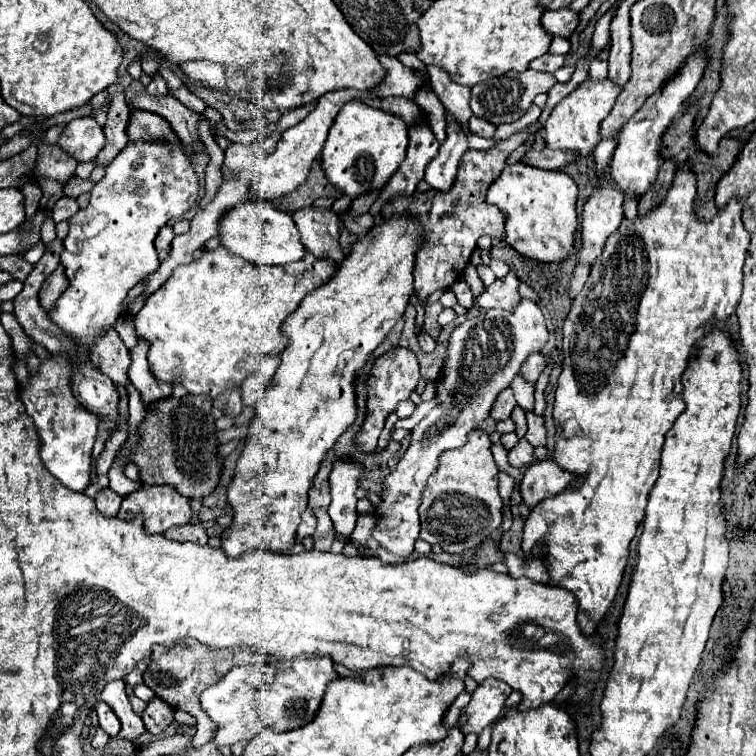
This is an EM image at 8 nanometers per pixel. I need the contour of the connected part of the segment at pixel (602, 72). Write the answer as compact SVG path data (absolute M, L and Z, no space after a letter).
M608 47L602 49L592 61L590 61L590 77L602 79L608 75Z

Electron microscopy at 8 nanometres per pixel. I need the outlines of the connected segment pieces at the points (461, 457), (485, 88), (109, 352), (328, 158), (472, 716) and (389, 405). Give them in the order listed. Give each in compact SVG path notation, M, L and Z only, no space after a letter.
M474 429L468 443L440 455L438 469L430 475L422 493L420 537L430 545L440 545L446 553L464 553L478 547L502 525L502 497L498 493L498 465L492 457L490 435Z
M526 69L522 73L520 71L508 71L500 77L492 77L484 83L474 85L470 107L472 107L476 117L486 119L494 125L512 123L512 121L518 121L528 111L528 107L532 105L532 101L538 93L548 93L548 89L554 83L556 83L556 77L548 75L548 73L540 73L540 71L532 71L532 69Z
M108 329L90 349L90 361L96 369L108 375L116 385L128 385L128 367L132 363L130 351L114 329Z
M348 101L334 119L320 161L328 181L350 199L380 191L404 161L408 149L408 125L382 109L362 101Z
M486 679L484 683L480 683L472 693L470 703L462 709L462 717L466 717L466 723L458 723L460 731L480 735L484 727L492 725L500 717L510 693L512 689L504 685L504 681Z
M396 347L388 353L384 353L380 359L376 359L372 371L370 371L370 379L368 379L368 415L364 421L364 429L362 433L358 433L358 445L362 447L364 453L370 453L376 449L378 445L378 437L384 429L384 421L388 417L388 413L396 411L396 405L404 399L410 397L410 393L414 391L416 383L420 379L420 367L418 367L418 359L410 349L404 347Z

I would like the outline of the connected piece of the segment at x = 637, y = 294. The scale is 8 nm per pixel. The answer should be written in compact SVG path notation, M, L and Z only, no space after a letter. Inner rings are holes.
M682 167L676 171L676 177L672 181L672 187L668 189L666 199L646 217L638 217L636 221L628 221L624 219L624 223L618 227L616 233L612 233L608 237L608 243L604 247L602 257L596 261L596 265L590 271L590 277L584 285L584 289L580 291L580 295L574 297L572 309L564 321L564 345L562 345L562 353L564 353L564 363L562 363L562 375L558 379L558 389L556 389L556 403L554 403L554 421L556 421L556 445L554 445L554 455L552 461L556 465L560 465L564 471L576 475L580 479L580 483L576 487L568 487L562 493L544 499L542 503L538 503L530 515L526 517L524 523L524 531L522 531L522 553L526 561L532 559L542 559L548 575L550 575L550 585L556 587L564 587L568 591L572 591L578 599L578 625L582 627L586 637L592 637L596 633L598 623L604 619L604 615L608 613L616 591L620 587L622 575L624 575L624 567L628 563L628 545L632 541L632 537L636 535L636 529L640 525L640 521L644 519L644 507L646 507L646 499L648 493L652 489L652 485L658 479L658 469L660 469L660 451L664 445L664 435L668 433L668 429L674 425L674 421L678 419L678 415L686 409L684 401L680 399L680 391L682 391L682 373L686 371L690 359L694 357L696 351L696 343L702 341L712 329L716 329L716 325L722 325L736 309L740 295L742 295L742 281L744 281L744 255L746 249L750 245L750 233L744 229L740 213L742 213L742 205L732 199L732 203L726 205L724 211L718 211L718 215L712 221L698 221L694 215L694 199L696 199L696 177L688 167ZM540 549L542 555L536 555L534 551Z

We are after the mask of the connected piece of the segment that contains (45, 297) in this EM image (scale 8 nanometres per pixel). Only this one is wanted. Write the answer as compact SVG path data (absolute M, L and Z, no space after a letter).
M58 265L56 271L52 275L48 275L48 279L42 285L40 291L40 305L50 311L52 303L56 303L56 299L62 295L62 291L68 287L68 279L66 279L66 271L64 265Z

